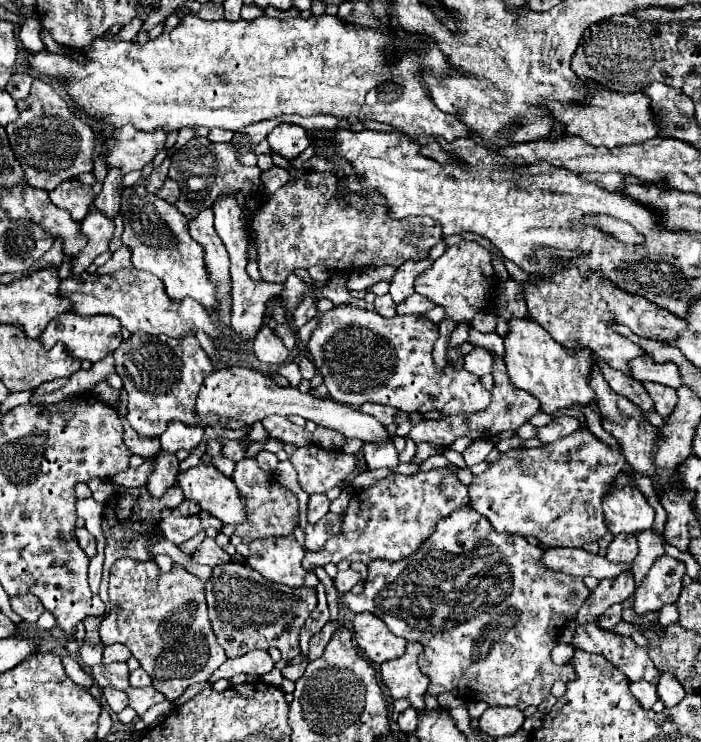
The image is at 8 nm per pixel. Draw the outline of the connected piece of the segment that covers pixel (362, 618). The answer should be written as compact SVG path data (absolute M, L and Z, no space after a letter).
M361 612L353 620L353 634L357 646L367 654L367 658L375 664L383 664L387 660L399 658L405 652L405 640L389 632L383 620L369 612Z

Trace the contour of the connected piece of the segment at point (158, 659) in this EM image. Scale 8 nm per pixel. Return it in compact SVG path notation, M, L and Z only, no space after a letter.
M119 558L111 566L109 602L109 616L99 628L101 640L107 646L113 642L125 644L139 660L141 668L147 670L157 692L169 702L177 700L191 684L207 682L227 660L209 626L205 584L181 566L161 574L155 562Z

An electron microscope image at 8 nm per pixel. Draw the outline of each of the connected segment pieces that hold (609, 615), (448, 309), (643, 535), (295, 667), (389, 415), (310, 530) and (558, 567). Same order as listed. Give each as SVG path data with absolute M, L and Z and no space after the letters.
M629 598L625 604L613 604L609 610L605 610L603 616L599 616L597 622L599 622L605 630L613 628L615 624L621 622L621 610L623 610L623 608L631 608L631 604L633 604L633 598Z
M459 242L455 246L449 246L447 252L433 262L431 270L423 272L415 280L415 292L437 306L443 306L443 320L453 320L455 324L469 324L477 312L487 310L497 298L497 290L493 288L493 284L495 270L491 266L491 252L477 242Z
M645 530L637 534L637 544L639 544L639 554L633 564L633 570L635 570L633 576L635 576L635 582L641 584L641 578L645 576L645 572L649 572L653 562L663 554L663 540L653 530Z
M303 662L303 664L289 664L287 668L283 668L283 670L281 670L281 674L283 674L283 678L287 678L287 680L295 682L297 678L301 678L301 676L303 676L305 668L307 668L307 662Z
M361 404L359 406L361 412L369 412L369 416L381 420L381 424L393 424L393 418L395 418L395 408L391 406L381 406L381 404Z
M327 514L317 524L305 526L305 548L307 550L321 550L325 542L341 532L341 516L339 514Z
M549 548L543 552L543 564L553 572L563 572L571 576L593 576L597 580L619 576L631 570L631 564L613 564L601 554L591 554L583 548Z

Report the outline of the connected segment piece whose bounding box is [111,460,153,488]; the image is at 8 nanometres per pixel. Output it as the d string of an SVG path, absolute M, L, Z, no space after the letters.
M147 460L139 468L127 468L125 472L119 472L117 476L111 478L111 484L115 486L125 486L125 488L141 488L147 484L147 476L151 474L153 464Z

